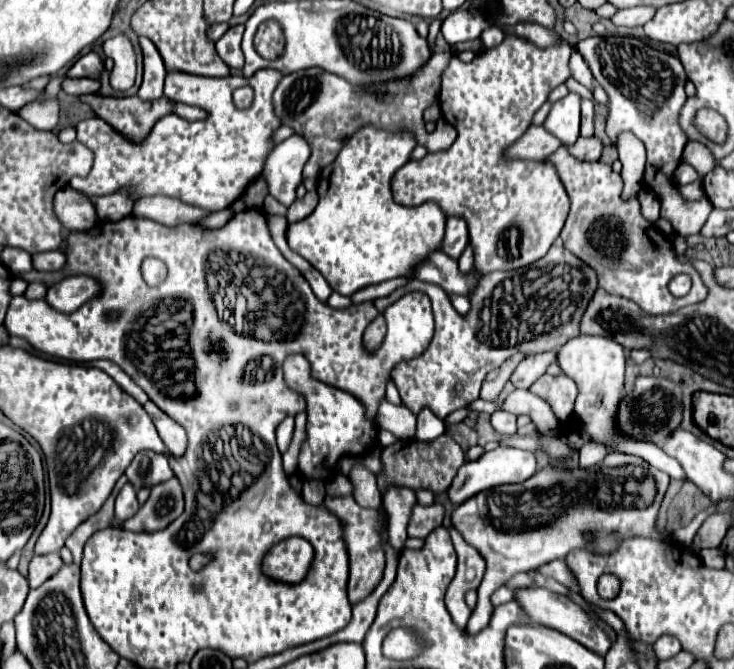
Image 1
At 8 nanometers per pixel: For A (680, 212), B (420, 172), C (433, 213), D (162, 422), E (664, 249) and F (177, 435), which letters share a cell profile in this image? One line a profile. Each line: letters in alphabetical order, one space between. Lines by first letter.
A
B
C
D F
E

